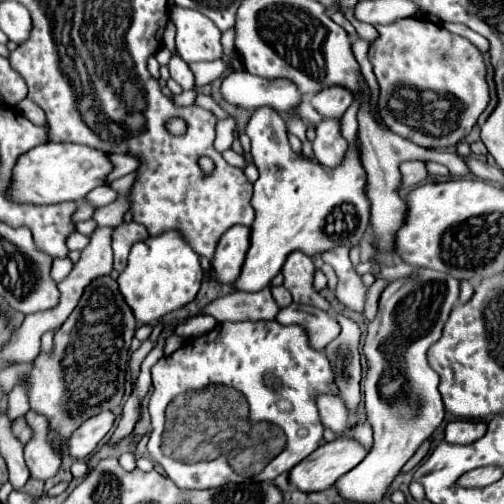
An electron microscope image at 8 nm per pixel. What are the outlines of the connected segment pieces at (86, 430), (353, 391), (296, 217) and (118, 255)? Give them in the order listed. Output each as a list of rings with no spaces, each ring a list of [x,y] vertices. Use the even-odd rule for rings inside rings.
[[[105,410],[105,412],[97,414],[97,416],[89,418],[89,422],[83,422],[75,430],[73,438],[69,440],[69,454],[73,458],[77,458],[77,460],[89,456],[97,448],[97,444],[107,436],[107,432],[113,426],[113,420],[115,420],[113,412]]]
[[[337,314],[337,322],[341,326],[341,334],[333,342],[329,342],[323,352],[333,366],[337,390],[349,414],[353,416],[361,402],[361,378],[363,378],[361,352],[359,352],[361,330],[351,318],[343,314]]]
[[[357,100],[343,114],[339,122],[341,134],[349,142],[343,162],[337,168],[327,168],[319,162],[305,158],[291,150],[283,120],[273,108],[255,110],[247,136],[251,140],[251,160],[259,170],[259,178],[253,184],[253,208],[255,222],[251,226],[251,248],[237,278],[237,290],[257,292],[279,274],[291,252],[303,252],[313,258],[337,246],[359,246],[369,228],[369,200],[365,196],[367,174],[361,166],[357,152]]]
[[[123,222],[121,226],[117,226],[115,230],[113,230],[113,242],[111,242],[111,246],[113,246],[113,256],[115,256],[115,260],[113,260],[113,268],[117,270],[117,272],[123,272],[123,268],[125,268],[125,264],[127,264],[127,256],[129,256],[129,250],[131,250],[131,246],[135,244],[135,242],[143,242],[143,240],[147,240],[149,238],[149,234],[147,234],[147,230],[145,230],[145,226],[143,224],[137,224],[137,222]]]

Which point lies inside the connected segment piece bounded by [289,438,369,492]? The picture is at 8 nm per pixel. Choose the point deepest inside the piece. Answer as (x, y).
(323, 468)

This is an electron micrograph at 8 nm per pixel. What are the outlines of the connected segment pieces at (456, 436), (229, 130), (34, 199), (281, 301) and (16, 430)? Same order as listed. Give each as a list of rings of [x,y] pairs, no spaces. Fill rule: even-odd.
[[[455,420],[449,422],[445,428],[445,440],[451,444],[469,444],[481,438],[487,430],[485,422],[477,420]]]
[[[233,118],[219,119],[216,125],[216,138],[214,147],[217,151],[227,150],[231,147],[236,124]]]
[[[47,142],[35,146],[17,160],[13,170],[13,182],[9,196],[15,202],[31,204],[57,204],[67,200],[83,200],[93,188],[107,184],[107,176],[113,170],[109,156],[97,148],[73,144],[73,142]]]
[[[283,286],[271,288],[271,294],[273,294],[273,298],[275,298],[275,302],[277,302],[277,306],[279,306],[279,308],[287,308],[287,306],[293,302],[293,298],[291,298],[289,290],[283,290]]]
[[[17,418],[17,420],[13,422],[13,434],[15,434],[23,444],[31,438],[31,430],[29,430],[25,418]]]

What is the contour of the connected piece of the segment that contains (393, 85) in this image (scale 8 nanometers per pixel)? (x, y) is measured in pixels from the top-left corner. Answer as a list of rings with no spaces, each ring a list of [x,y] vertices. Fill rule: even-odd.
[[[401,18],[401,20],[395,20],[391,24],[385,24],[385,26],[377,24],[375,28],[377,28],[379,36],[371,42],[369,60],[373,64],[373,72],[375,72],[375,78],[379,82],[379,102],[377,102],[377,106],[379,106],[379,116],[385,122],[385,126],[389,130],[393,130],[395,134],[399,134],[399,136],[403,136],[403,138],[407,138],[407,140],[411,140],[411,142],[415,142],[417,146],[423,146],[423,148],[447,148],[447,146],[455,146],[457,142],[461,142],[471,132],[471,128],[477,124],[477,118],[483,114],[483,110],[487,108],[487,104],[491,100],[489,98],[489,84],[485,80],[487,66],[485,66],[481,52],[467,38],[451,34],[449,30],[445,30],[443,26],[439,26],[439,24],[435,24],[427,18]]]

